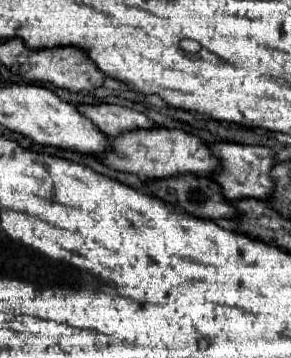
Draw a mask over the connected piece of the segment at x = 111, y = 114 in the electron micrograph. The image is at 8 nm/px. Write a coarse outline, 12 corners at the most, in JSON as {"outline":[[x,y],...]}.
{"outline":[[77,105],[99,131],[115,137],[155,127],[119,105]]}

